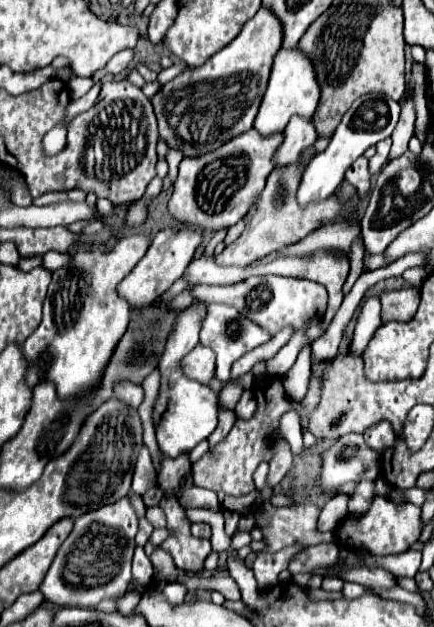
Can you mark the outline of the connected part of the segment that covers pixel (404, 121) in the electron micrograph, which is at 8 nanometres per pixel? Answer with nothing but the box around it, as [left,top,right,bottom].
[389,96,415,158]

